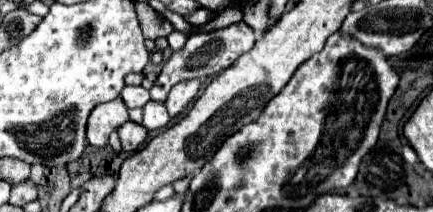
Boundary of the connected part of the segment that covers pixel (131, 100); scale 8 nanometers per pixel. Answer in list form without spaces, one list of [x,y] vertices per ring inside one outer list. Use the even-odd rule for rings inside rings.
[[[125,87],[121,91],[121,99],[125,101],[125,105],[129,109],[135,109],[135,107],[143,107],[147,101],[149,101],[149,91],[143,89],[143,87]]]

